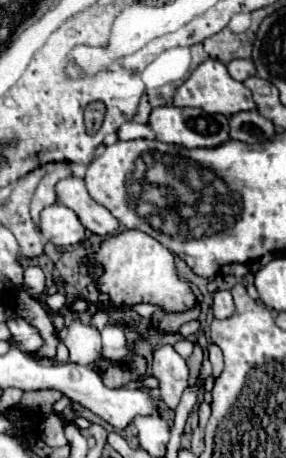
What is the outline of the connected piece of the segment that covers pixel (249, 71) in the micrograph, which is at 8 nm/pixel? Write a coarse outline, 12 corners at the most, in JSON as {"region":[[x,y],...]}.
{"region":[[232,60],[228,72],[244,82],[256,76],[252,60]]}

